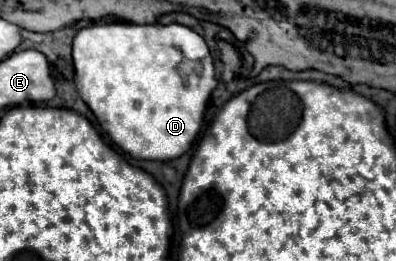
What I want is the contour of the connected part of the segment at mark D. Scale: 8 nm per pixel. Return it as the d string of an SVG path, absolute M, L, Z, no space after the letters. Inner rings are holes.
M95 23L77 33L73 41L73 65L81 99L89 105L111 141L135 159L171 161L181 157L201 131L207 99L217 87L209 47L201 35L179 23Z

